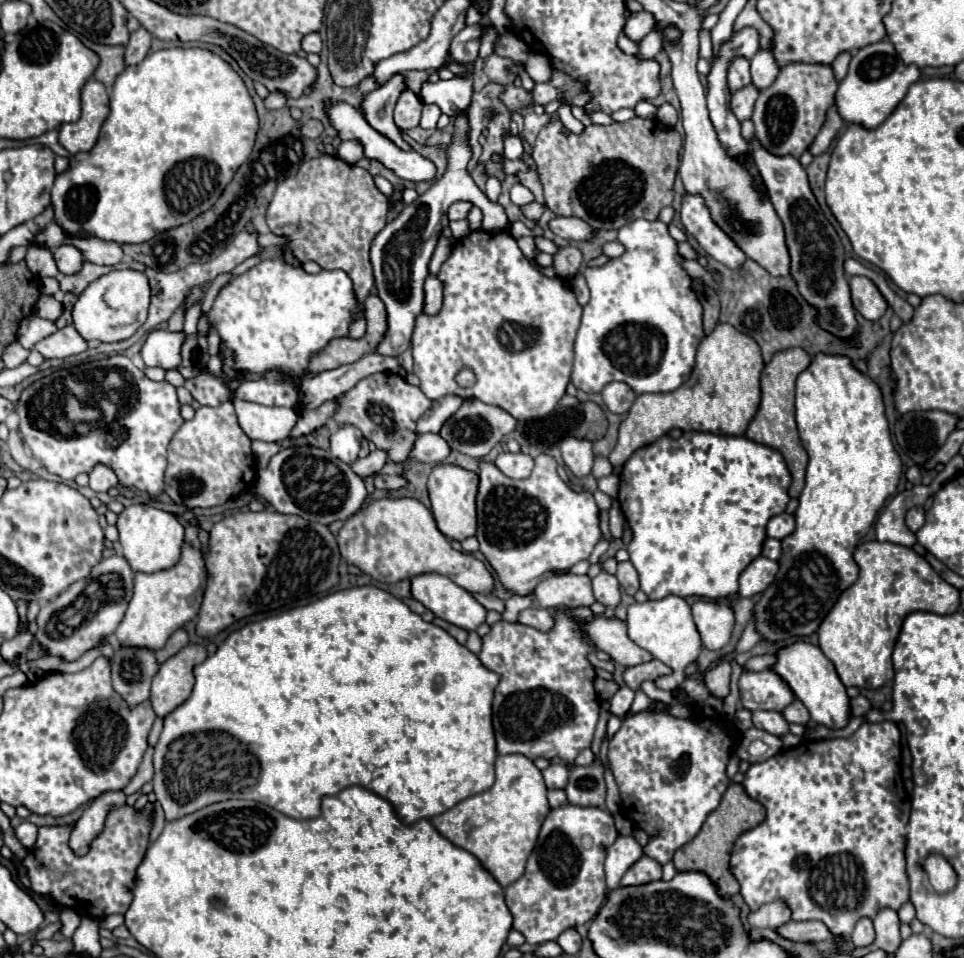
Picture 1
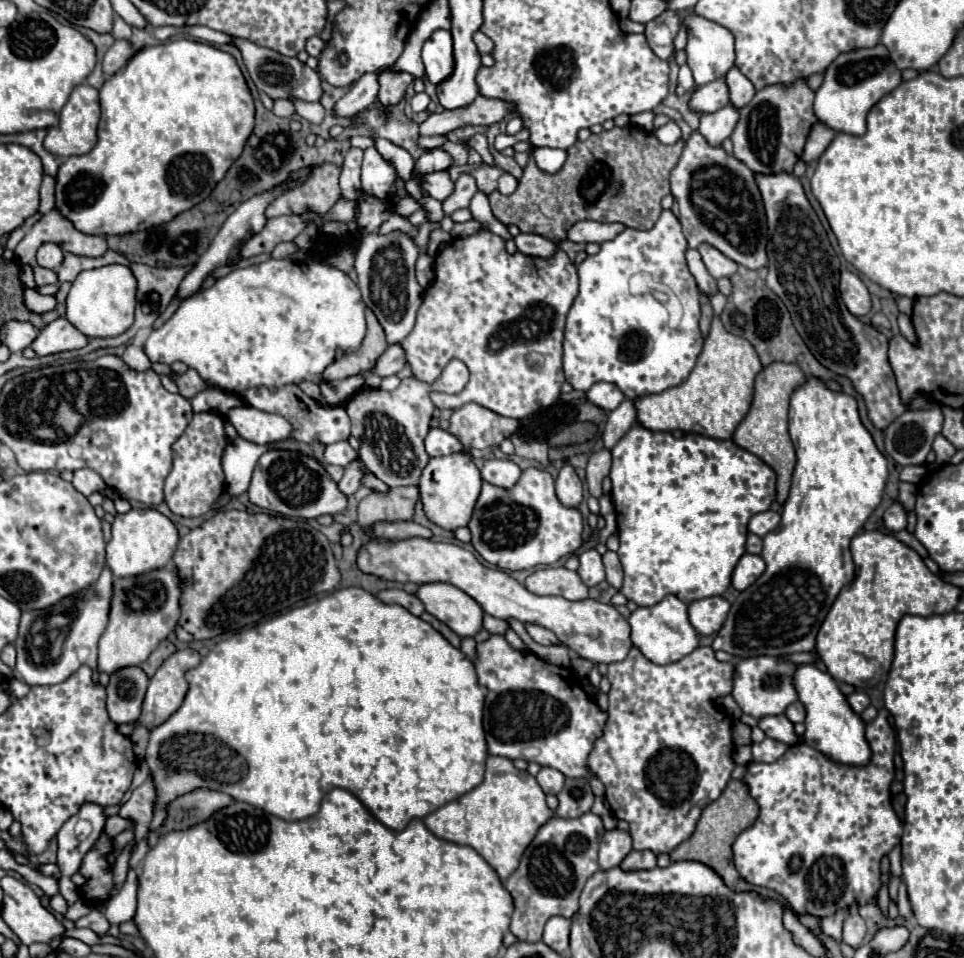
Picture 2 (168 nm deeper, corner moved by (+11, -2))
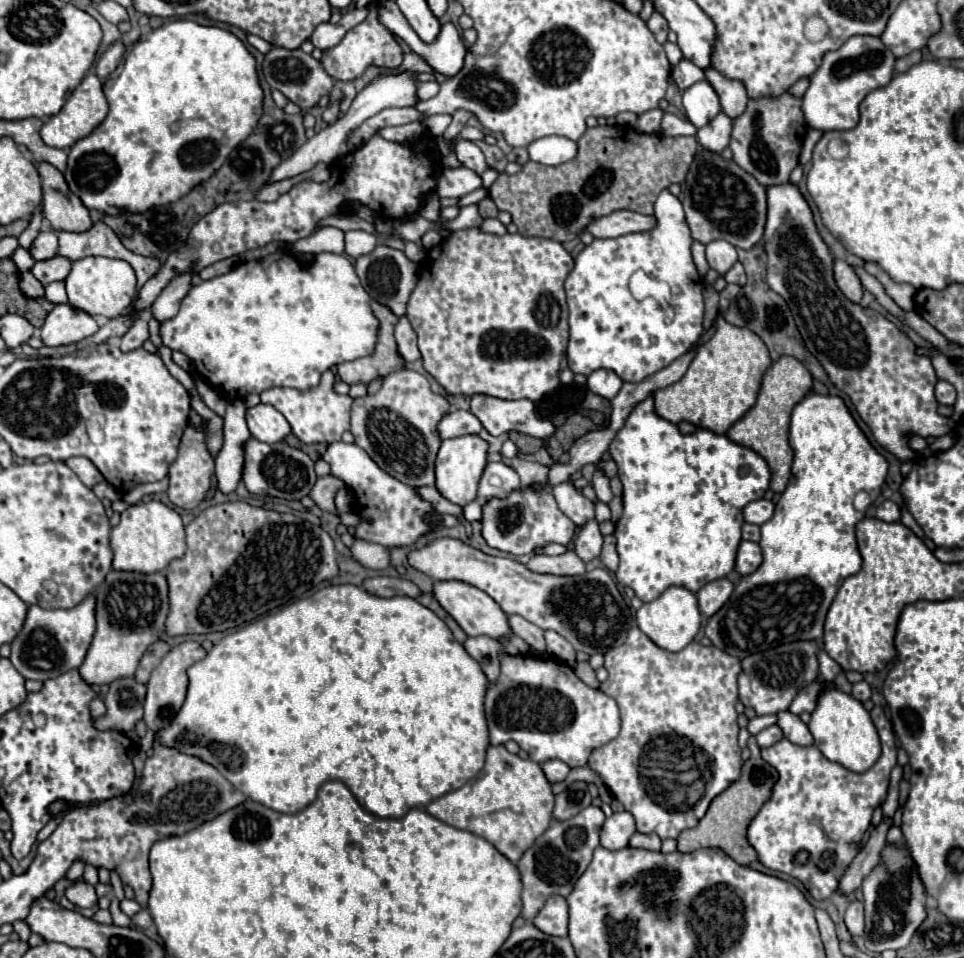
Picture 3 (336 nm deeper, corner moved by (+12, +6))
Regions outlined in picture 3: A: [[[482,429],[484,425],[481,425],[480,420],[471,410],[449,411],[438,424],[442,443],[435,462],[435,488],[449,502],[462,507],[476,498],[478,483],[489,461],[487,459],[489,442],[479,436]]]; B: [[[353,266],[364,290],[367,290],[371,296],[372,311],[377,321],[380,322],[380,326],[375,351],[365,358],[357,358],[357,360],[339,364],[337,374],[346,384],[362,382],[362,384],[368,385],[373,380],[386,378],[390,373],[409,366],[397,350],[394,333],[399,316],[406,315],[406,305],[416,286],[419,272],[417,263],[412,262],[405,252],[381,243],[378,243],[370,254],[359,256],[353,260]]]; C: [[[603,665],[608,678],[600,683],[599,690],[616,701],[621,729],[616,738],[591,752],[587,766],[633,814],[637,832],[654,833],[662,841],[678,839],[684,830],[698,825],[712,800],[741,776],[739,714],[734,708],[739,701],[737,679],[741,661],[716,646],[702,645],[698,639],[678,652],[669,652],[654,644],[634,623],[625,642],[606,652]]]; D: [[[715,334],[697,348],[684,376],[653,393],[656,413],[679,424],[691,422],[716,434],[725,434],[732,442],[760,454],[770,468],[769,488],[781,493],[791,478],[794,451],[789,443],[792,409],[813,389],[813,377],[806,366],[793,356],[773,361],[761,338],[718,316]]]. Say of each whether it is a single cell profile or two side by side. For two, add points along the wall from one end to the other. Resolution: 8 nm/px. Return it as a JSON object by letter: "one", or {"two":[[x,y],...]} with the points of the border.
{"A":{"two":[[478,435],[467,433],[442,440]]},"B":{"two":[[371,299],[373,298],[380,304],[384,304],[398,317]]},"C":"one","D":{"two":[[773,361],[763,373],[753,406],[727,430],[725,435]]}}

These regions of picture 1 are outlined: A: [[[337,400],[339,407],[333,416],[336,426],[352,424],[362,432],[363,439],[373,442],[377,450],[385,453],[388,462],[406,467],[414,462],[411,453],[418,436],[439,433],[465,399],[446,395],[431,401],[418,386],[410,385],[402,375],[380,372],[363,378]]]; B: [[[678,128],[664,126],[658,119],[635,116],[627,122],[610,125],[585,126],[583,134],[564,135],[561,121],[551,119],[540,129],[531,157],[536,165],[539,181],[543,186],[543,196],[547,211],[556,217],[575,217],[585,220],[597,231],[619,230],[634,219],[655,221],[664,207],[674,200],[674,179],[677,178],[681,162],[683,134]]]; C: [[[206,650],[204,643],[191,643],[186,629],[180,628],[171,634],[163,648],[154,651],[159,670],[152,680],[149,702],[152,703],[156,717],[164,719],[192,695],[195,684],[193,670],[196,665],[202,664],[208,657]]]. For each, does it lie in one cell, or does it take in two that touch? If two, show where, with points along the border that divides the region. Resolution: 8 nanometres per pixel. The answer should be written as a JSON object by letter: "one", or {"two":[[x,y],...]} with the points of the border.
{"A":{"two":[[431,401],[430,407],[416,423],[418,435]]},"B":"one","C":{"two":[[189,641],[174,654],[159,665]]}}

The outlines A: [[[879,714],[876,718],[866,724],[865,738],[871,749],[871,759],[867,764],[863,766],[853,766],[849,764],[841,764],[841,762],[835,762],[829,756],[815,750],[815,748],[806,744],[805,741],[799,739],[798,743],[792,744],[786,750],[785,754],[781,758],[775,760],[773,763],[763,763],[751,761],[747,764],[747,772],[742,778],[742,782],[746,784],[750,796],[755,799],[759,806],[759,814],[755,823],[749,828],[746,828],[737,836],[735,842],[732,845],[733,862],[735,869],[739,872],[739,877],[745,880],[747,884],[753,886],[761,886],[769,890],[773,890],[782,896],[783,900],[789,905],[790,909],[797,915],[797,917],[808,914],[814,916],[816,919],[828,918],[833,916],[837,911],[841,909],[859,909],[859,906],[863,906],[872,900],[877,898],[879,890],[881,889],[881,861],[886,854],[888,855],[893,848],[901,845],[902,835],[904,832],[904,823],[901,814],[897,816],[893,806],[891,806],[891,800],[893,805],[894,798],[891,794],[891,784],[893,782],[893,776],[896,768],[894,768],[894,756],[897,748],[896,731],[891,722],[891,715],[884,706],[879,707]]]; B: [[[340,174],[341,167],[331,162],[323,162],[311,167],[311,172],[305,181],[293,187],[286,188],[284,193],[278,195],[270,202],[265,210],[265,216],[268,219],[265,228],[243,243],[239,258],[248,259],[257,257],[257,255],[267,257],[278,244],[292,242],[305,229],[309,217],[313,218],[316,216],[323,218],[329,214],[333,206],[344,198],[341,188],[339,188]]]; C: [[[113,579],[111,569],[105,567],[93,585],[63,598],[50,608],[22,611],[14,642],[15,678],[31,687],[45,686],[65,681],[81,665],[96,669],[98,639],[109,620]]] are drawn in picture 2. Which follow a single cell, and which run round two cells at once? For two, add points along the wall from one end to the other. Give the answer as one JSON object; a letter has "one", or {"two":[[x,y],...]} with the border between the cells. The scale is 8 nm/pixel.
{"A":"one","B":{"two":[[315,215],[312,212],[281,214],[268,219]]},"C":"one"}

